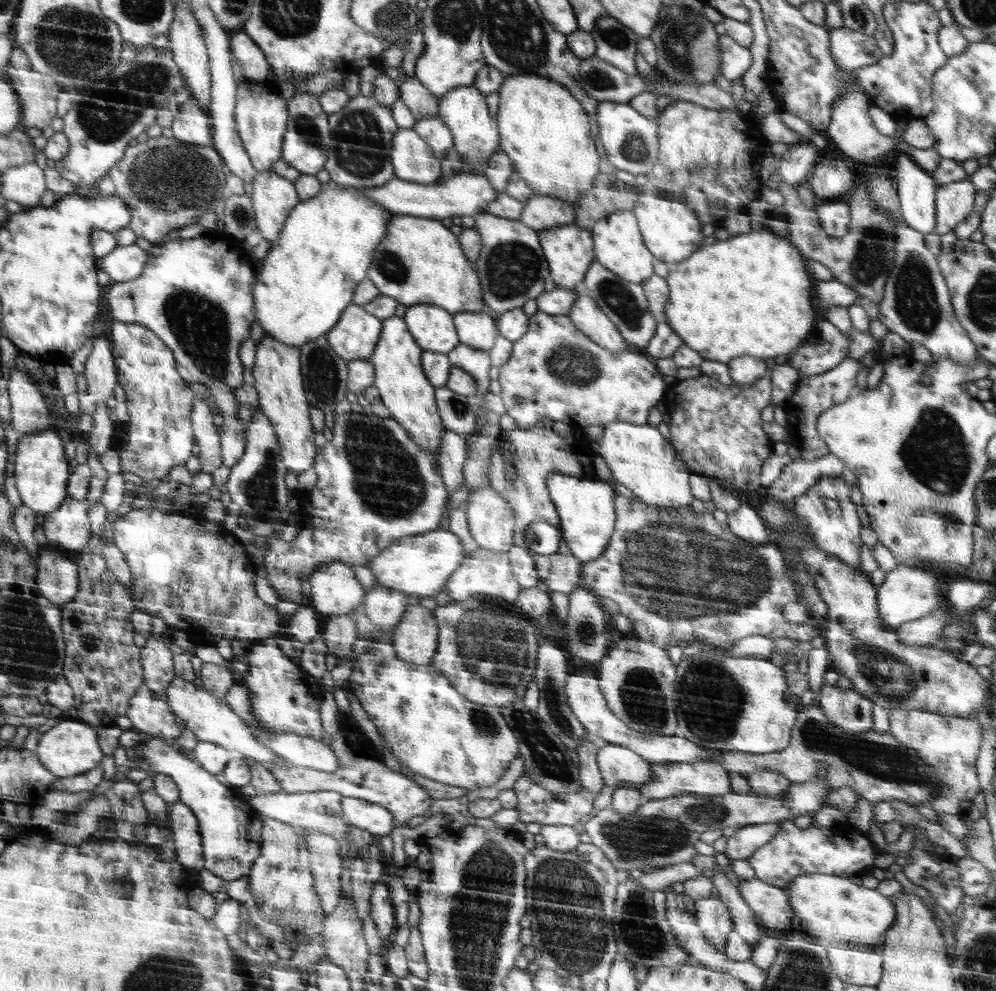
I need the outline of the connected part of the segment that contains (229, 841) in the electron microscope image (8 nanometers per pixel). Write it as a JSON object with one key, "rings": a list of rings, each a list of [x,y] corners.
{"rings":[[[150,736],[130,752],[136,762],[148,771],[164,773],[173,778],[179,792],[179,801],[191,808],[198,819],[202,839],[204,866],[223,881],[246,877],[256,859],[262,854],[262,825],[264,818],[244,802],[233,787],[228,787],[208,772],[191,756],[180,752],[169,742]]]}

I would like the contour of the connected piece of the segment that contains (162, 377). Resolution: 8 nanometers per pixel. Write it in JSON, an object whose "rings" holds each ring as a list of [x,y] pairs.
{"rings":[[[115,321],[110,328],[110,341],[117,377],[126,393],[128,422],[122,433],[128,436],[120,447],[121,470],[140,476],[143,481],[156,483],[166,479],[168,471],[192,456],[194,434],[191,415],[194,410],[194,394],[188,382],[176,372],[172,349],[152,332],[138,323]]]}

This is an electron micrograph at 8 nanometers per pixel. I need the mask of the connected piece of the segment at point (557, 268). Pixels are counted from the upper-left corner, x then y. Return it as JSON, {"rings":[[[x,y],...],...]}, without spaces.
{"rings":[[[576,224],[562,225],[556,228],[539,231],[539,243],[543,252],[547,253],[548,264],[551,264],[551,275],[557,287],[575,289],[586,274],[590,264],[596,258],[594,247],[594,234],[591,229],[582,228]]]}

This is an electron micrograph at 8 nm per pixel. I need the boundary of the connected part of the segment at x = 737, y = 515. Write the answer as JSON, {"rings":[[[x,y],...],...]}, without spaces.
{"rings":[[[742,502],[738,510],[727,514],[728,530],[748,545],[764,546],[772,534],[759,513],[748,503]]]}

